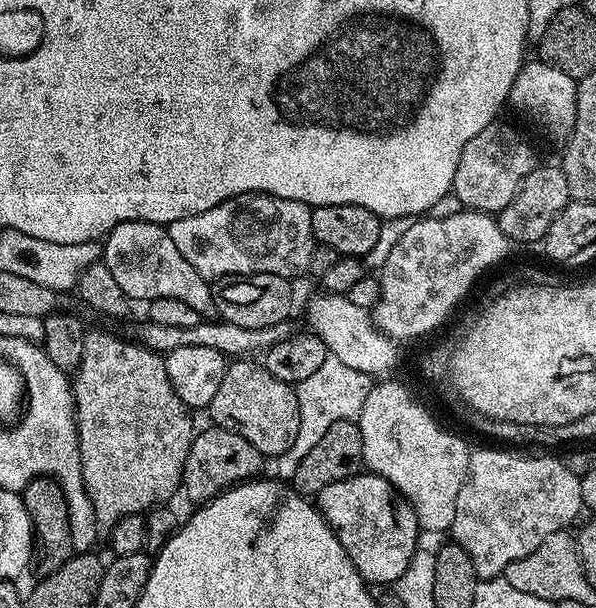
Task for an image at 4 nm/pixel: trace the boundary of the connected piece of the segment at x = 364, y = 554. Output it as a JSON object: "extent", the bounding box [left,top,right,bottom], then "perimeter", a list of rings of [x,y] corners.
{"extent":[315,474,419,586],"perimeter":[[[372,474],[348,476],[339,482],[331,482],[331,486],[323,486],[323,490],[319,490],[316,494],[315,506],[321,512],[324,520],[337,533],[343,550],[347,550],[355,570],[362,576],[366,584],[370,586],[376,586],[376,584],[393,586],[400,581],[403,570],[407,570],[411,558],[419,551],[419,544],[417,544],[419,525],[415,518],[415,510],[406,502],[404,496],[395,495],[393,485],[386,482],[383,477]]]}

